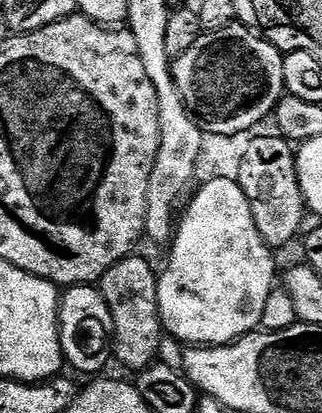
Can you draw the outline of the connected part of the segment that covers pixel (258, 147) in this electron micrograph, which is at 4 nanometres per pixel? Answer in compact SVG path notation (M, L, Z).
M262 134L254 138L242 159L238 182L241 190L245 190L245 198L249 198L253 222L257 222L261 238L272 250L279 250L282 244L296 239L303 221L305 205L295 165L296 155L296 149L283 136Z

